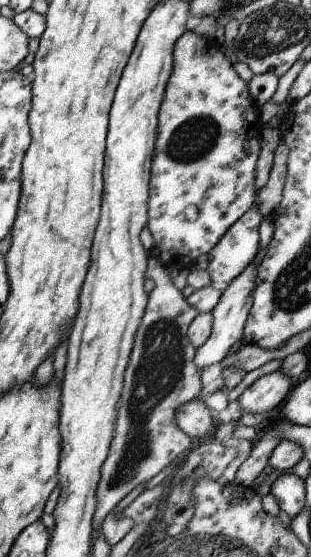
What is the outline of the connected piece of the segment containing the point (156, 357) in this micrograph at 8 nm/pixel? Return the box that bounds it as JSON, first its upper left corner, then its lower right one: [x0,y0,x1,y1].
[95,254,228,525]

